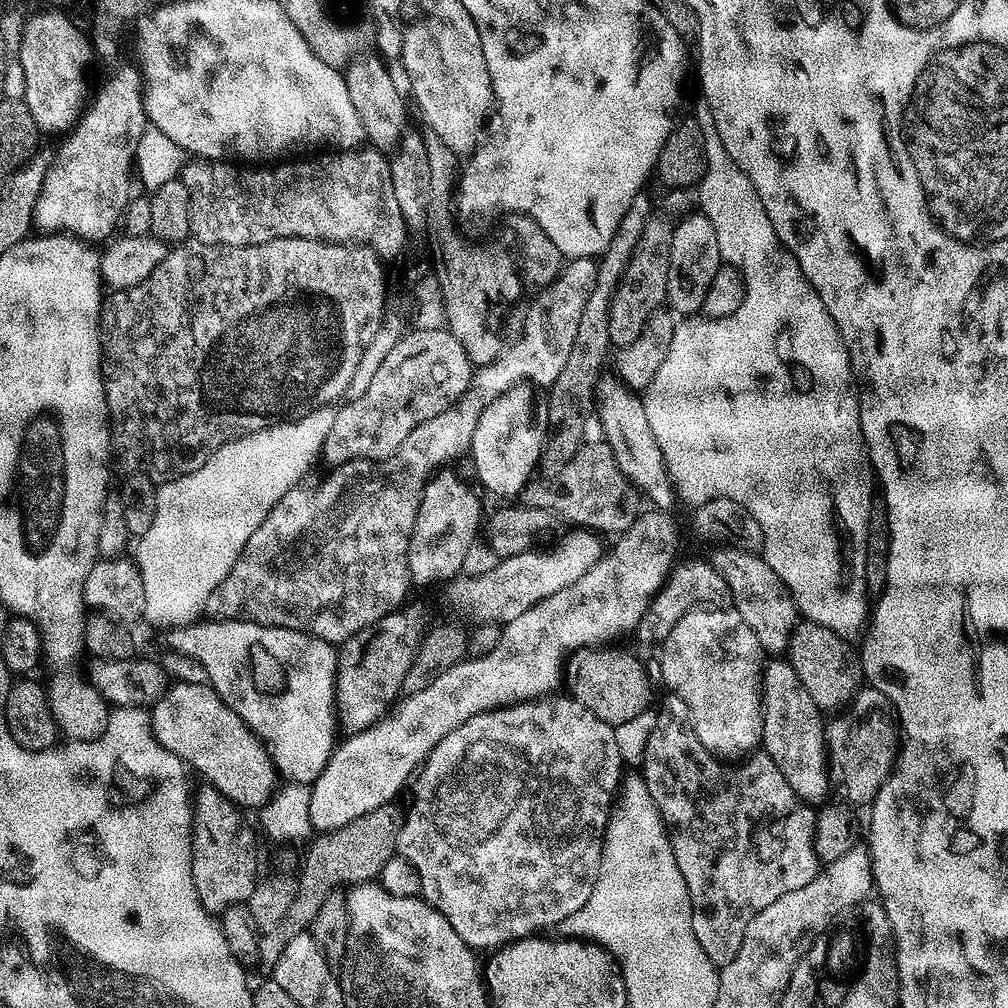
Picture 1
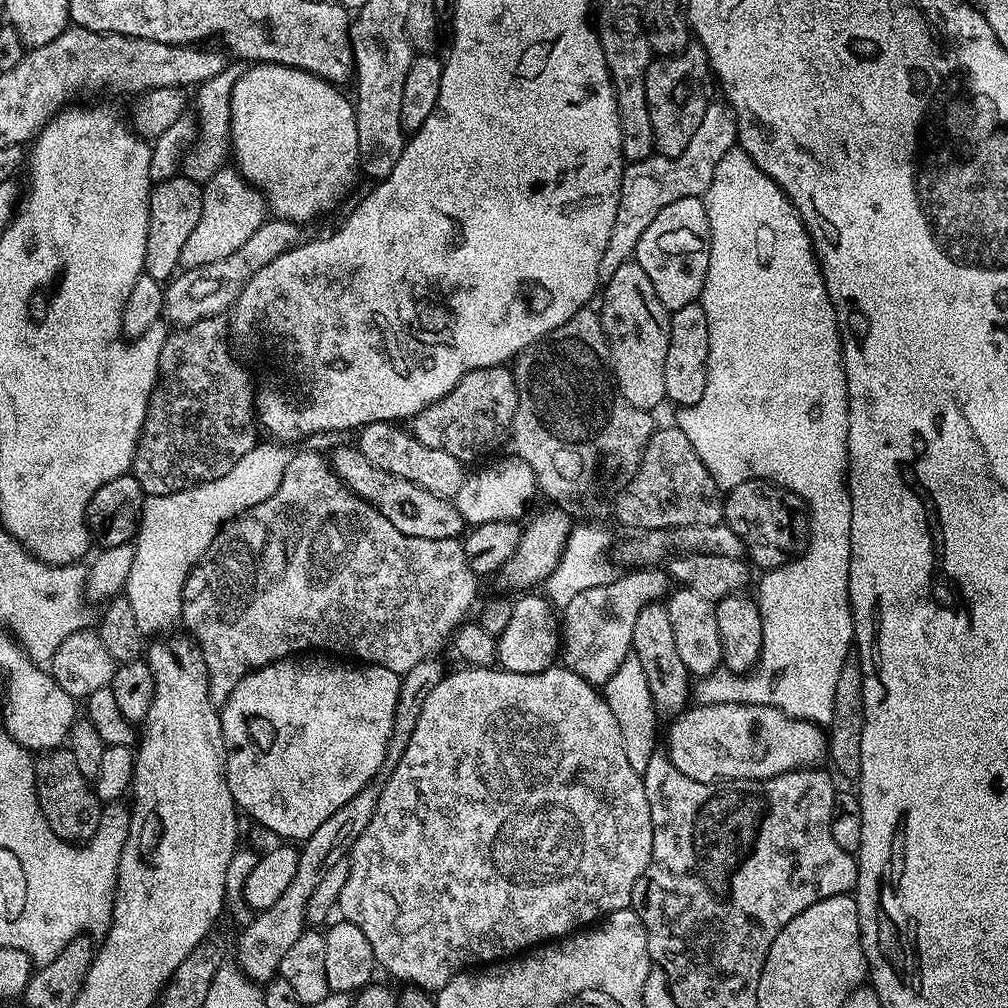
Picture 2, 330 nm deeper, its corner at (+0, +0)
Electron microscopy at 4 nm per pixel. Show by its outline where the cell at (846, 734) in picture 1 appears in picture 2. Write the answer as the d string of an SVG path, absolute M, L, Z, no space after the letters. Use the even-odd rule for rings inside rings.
M726 702L725 704L701 703L699 707L689 707L687 710L681 712L679 716L671 721L672 729L668 732L668 749L666 749L666 755L672 761L672 765L678 770L682 770L682 774L686 774L686 778L694 778L703 784L715 784L717 780L769 780L783 772L819 765L821 763L819 760L822 758L824 760L829 755L829 737L821 725L813 724L811 720L795 720L793 716L787 716L782 710L772 708L768 704L735 704L734 702Z

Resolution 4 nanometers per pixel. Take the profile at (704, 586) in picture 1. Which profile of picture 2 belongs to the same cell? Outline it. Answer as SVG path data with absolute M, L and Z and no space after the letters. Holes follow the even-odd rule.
M638 568L622 577L615 577L610 583L602 586L590 587L579 591L566 605L560 614L560 628L562 631L562 660L563 667L569 668L574 674L588 681L593 686L603 686L608 679L622 666L622 662L629 659L632 652L632 635L634 621L642 609L650 603L657 603L670 590L670 578L665 571L658 568Z

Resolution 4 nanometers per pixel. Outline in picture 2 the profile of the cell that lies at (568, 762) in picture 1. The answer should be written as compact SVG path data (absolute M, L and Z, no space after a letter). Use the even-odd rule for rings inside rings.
M460 666L453 676L452 673L445 675L438 686L429 689L418 726L414 726L414 734L407 736L406 743L398 763L391 765L388 781L380 788L378 806L370 826L366 826L358 842L354 842L348 860L350 874L346 878L346 886L342 886L338 905L339 915L358 925L366 934L381 969L385 968L400 980L412 979L415 987L439 990L452 977L473 966L488 966L535 949L545 942L555 942L631 905L634 886L652 857L650 802L646 798L641 773L630 766L622 730L610 706L588 681L563 666L551 666L540 673L512 673L496 666ZM480 766L486 766L488 770L490 766L498 766L492 768L492 776L488 780L494 784L500 780L500 790L492 790L498 786L484 782L486 778L480 772Z

